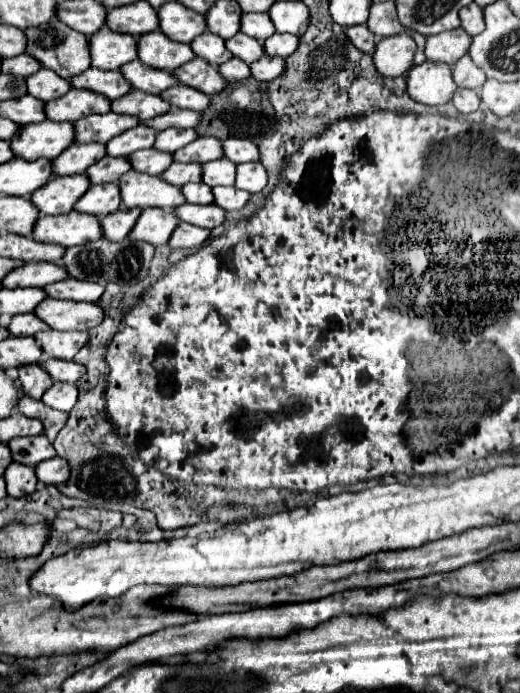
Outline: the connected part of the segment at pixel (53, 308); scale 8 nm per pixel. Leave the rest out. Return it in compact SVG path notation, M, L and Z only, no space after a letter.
M43 300L35 314L53 330L87 330L101 322L101 308L97 304L73 300Z

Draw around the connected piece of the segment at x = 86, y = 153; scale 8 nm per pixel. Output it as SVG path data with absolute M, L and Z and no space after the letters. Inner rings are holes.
M71 144L51 162L51 172L53 176L83 174L91 164L95 164L103 156L105 144Z

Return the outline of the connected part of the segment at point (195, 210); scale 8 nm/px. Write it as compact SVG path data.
M181 204L173 210L173 214L187 222L187 224L193 224L193 226L199 226L199 228L207 228L207 230L213 230L217 226L223 224L225 220L225 210L217 208L215 204L207 204L207 206L197 206L197 204Z

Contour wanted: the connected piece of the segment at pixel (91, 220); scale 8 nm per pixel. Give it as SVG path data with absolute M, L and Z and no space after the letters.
M69 212L61 216L39 216L33 228L33 240L45 244L59 244L63 248L87 244L101 238L101 224L95 216L83 212Z

